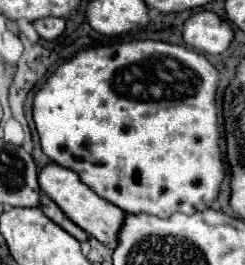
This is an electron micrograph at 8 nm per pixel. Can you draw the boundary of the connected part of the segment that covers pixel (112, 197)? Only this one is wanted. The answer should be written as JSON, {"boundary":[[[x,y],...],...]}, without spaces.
{"boundary":[[[150,39],[116,41],[110,45],[96,45],[96,47],[82,49],[70,61],[62,63],[34,95],[32,119],[34,119],[34,127],[38,131],[38,137],[40,137],[42,151],[54,163],[76,171],[80,175],[82,183],[86,183],[102,199],[108,199],[110,203],[118,205],[126,213],[150,213],[150,215],[166,217],[166,215],[172,215],[178,211],[178,213],[192,215],[192,213],[202,211],[204,207],[212,207],[212,203],[216,201],[216,195],[218,195],[220,181],[224,179],[224,172],[225,175],[227,172],[225,157],[220,149],[222,128],[220,118],[218,122],[220,113],[216,106],[216,85],[218,85],[218,71],[200,53],[196,53],[188,47],[170,45],[170,43],[162,43],[162,41],[150,41]]]}

